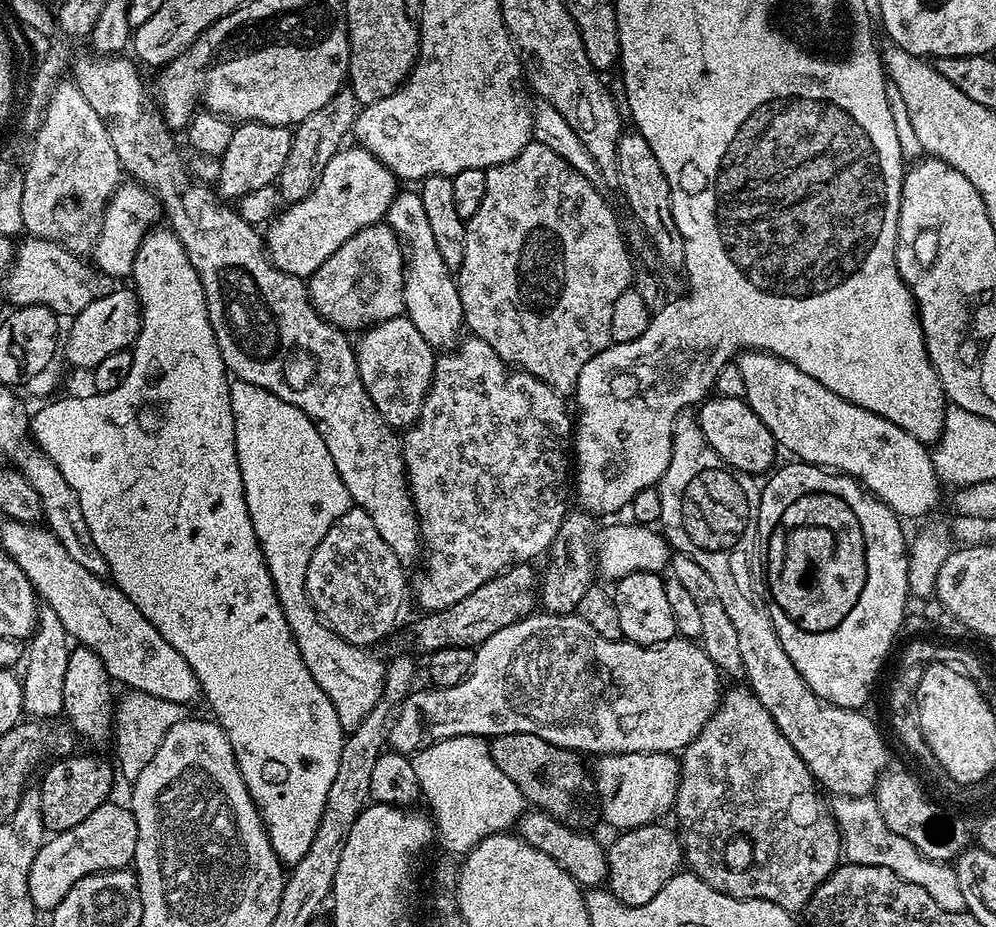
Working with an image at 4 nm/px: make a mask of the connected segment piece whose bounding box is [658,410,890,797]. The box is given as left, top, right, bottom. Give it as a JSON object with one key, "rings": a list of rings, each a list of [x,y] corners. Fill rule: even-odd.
{"rings":[[[691,411],[681,412],[676,417],[672,431],[670,462],[658,485],[662,498],[662,532],[679,555],[694,558],[694,562],[698,562],[698,566],[702,566],[702,570],[710,574],[714,590],[718,590],[718,598],[722,598],[722,606],[730,622],[734,622],[734,630],[738,634],[738,652],[742,654],[742,674],[748,678],[747,687],[752,689],[758,702],[766,706],[770,718],[774,718],[778,730],[790,742],[790,746],[798,750],[802,762],[806,762],[806,766],[812,771],[817,785],[821,789],[829,788],[833,797],[868,796],[875,793],[880,777],[889,767],[890,754],[884,745],[884,736],[867,716],[867,711],[843,708],[818,698],[818,694],[814,694],[814,690],[806,686],[802,674],[794,670],[792,656],[782,650],[782,642],[770,618],[766,588],[761,580],[762,560],[758,555],[756,539],[761,485],[752,480],[755,479],[749,473],[731,468],[713,450],[702,434],[699,419]]]}

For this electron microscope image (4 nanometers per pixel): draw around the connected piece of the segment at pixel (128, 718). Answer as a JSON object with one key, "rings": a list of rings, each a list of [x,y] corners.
{"rings":[[[127,691],[124,696],[117,701],[114,710],[114,741],[116,740],[116,766],[120,775],[126,778],[125,781],[131,782],[136,780],[138,774],[142,772],[144,766],[148,765],[150,759],[154,758],[157,753],[158,746],[162,742],[162,738],[169,732],[170,727],[177,724],[182,719],[185,719],[186,710],[181,704],[170,702],[168,699],[156,698],[154,695],[146,694],[145,692]]]}

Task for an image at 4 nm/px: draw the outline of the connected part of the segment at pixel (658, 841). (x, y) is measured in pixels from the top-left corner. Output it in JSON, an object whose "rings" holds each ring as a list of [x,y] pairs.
{"rings":[[[664,822],[629,828],[617,836],[620,837],[612,845],[609,843],[606,848],[608,854],[606,888],[626,906],[642,906],[650,902],[650,898],[654,898],[654,894],[658,894],[658,890],[662,890],[662,886],[666,886],[666,882],[670,882],[670,878],[681,871],[684,864],[684,847],[680,845],[679,835],[673,829],[671,832]]]}

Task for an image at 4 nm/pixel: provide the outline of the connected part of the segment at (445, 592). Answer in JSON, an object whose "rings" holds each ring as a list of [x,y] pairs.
{"rings":[[[472,334],[467,338],[461,339],[454,348],[445,351],[437,359],[432,385],[428,387],[420,416],[402,436],[404,469],[408,471],[408,487],[412,490],[412,501],[416,507],[416,514],[420,518],[424,573],[416,580],[416,600],[424,607],[425,613],[446,610],[446,606],[454,606],[454,602],[462,602],[466,594],[474,594],[478,586],[490,582],[495,576],[511,568],[513,564],[535,561],[535,556],[543,557],[554,542],[565,516],[570,511],[568,492],[570,496],[570,473],[574,468],[572,457],[574,420],[571,415],[568,417],[568,408],[564,405],[565,397],[555,392],[546,382],[506,363],[489,344],[477,338],[476,335]]]}

